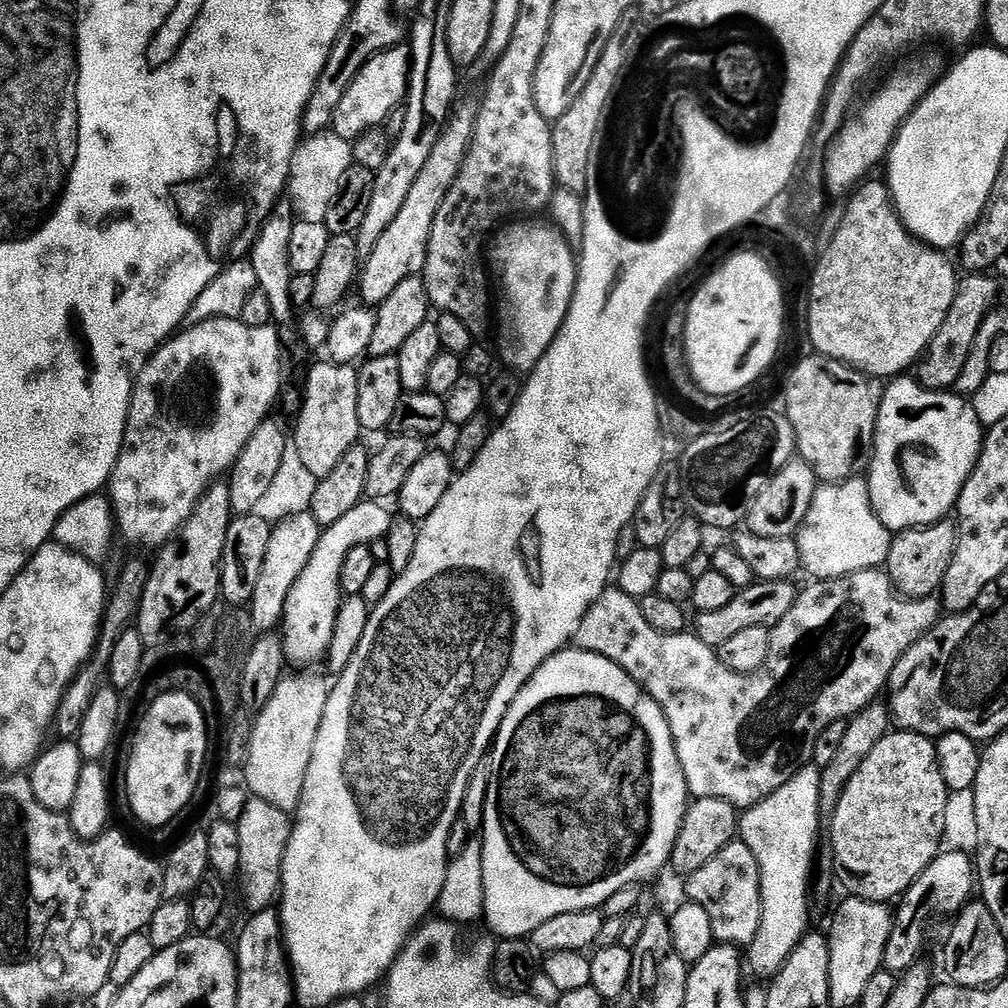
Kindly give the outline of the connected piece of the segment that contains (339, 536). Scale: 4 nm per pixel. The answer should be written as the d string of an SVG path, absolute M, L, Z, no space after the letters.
M365 498L358 506L354 506L354 510L348 511L344 517L338 518L338 522L327 525L321 531L318 546L310 556L310 562L306 562L306 570L302 570L298 582L294 582L294 590L290 590L286 598L282 643L284 658L289 665L316 664L319 660L321 663L327 657L342 599L340 579L343 563L355 547L370 545L376 539L387 537L394 516L384 507L383 503Z

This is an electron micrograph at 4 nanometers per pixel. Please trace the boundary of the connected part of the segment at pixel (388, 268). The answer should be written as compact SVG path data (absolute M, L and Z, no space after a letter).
M461 103L453 111L444 132L438 138L430 158L426 158L426 166L422 166L422 174L414 178L414 186L410 186L410 194L406 194L406 202L402 202L402 210L398 210L398 218L386 226L382 238L367 253L358 276L358 292L365 305L379 306L406 278L417 275L428 260L428 243L432 237L434 218L438 218L438 210L442 202L446 202L446 194L458 178L462 170L462 162L468 153L468 147L476 125L477 105Z

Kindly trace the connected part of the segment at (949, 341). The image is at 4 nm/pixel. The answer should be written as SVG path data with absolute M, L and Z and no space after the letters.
M968 274L965 277L965 280L963 277L956 285L956 297L954 302L950 302L946 322L938 326L938 334L934 334L934 338L924 350L924 355L915 365L915 379L925 388L955 389L958 374L962 374L962 366L966 366L966 358L970 358L970 346L974 346L974 338L982 326L984 317L993 307L996 280L992 274Z

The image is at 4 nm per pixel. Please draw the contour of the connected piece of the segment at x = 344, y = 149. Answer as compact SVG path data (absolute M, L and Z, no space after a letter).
M331 130L307 137L296 149L291 160L288 198L296 220L309 223L325 222L331 202L338 194L339 183L354 161L353 143Z

